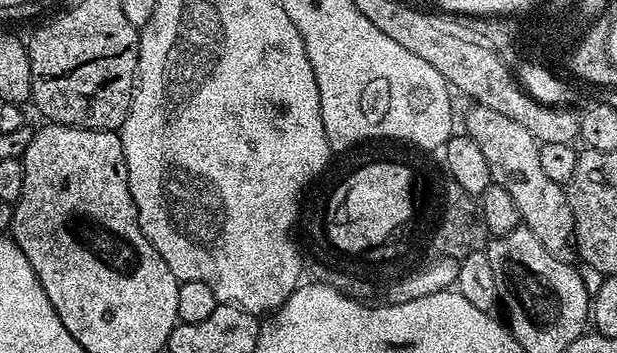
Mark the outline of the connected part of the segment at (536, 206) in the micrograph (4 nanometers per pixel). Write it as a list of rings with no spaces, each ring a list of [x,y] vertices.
[[[474,104],[467,110],[464,132],[472,138],[472,142],[476,142],[476,146],[480,146],[484,159],[488,161],[491,181],[508,190],[512,202],[516,202],[519,221],[532,234],[536,234],[536,238],[540,238],[540,246],[544,246],[544,250],[556,258],[573,261],[576,241],[568,192],[563,185],[552,182],[552,178],[544,174],[540,166],[538,139],[528,134],[520,122],[496,110],[488,110],[488,106],[483,104]]]

